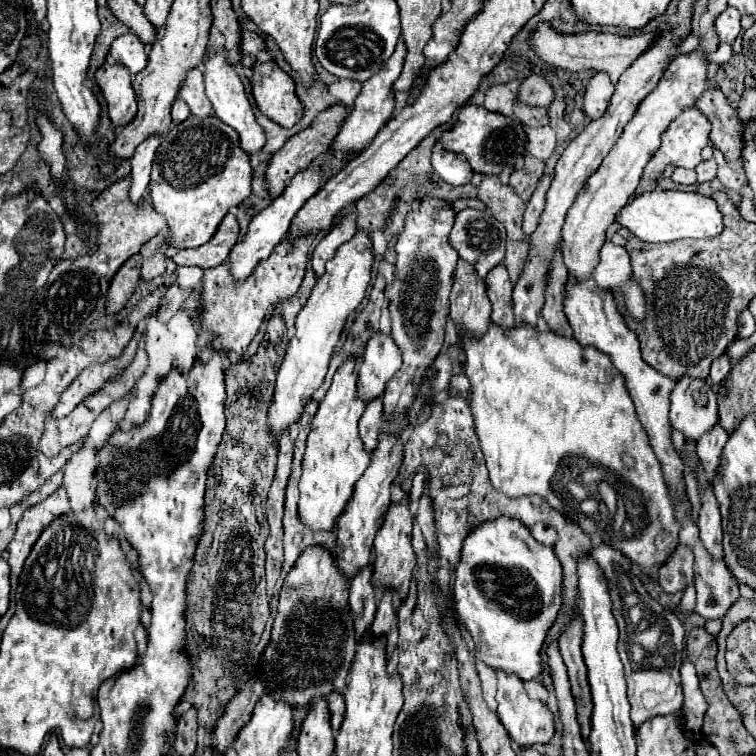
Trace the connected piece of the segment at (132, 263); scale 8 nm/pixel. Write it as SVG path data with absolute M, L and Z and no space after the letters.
M136 254L132 258L128 258L114 274L110 288L108 288L108 296L106 296L108 314L120 312L124 308L126 300L132 296L136 282L140 280L140 264L142 264L142 254Z

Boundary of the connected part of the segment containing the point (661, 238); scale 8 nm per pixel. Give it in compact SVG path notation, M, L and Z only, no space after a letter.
M652 190L632 198L616 216L622 228L628 228L642 242L672 242L680 238L710 238L722 228L722 214L712 198L696 192L672 192L672 190Z

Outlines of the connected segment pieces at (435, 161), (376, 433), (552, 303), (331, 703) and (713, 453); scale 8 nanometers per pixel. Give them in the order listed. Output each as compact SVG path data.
M440 144L434 146L432 150L432 168L440 174L444 182L454 184L454 186L466 184L468 178L472 176L472 168L468 160L456 152L444 150Z
M382 396L376 400L370 400L362 418L360 418L360 438L364 442L364 448L372 454L378 446L380 434L382 434L382 424L386 422L384 418L384 406L382 406Z
M560 250L556 252L552 260L552 270L548 278L546 288L546 304L542 308L542 318L546 320L550 330L560 330L568 320L564 316L564 296L566 296L566 282L568 282L568 270L562 262Z
M332 692L328 694L328 708L330 708L330 716L332 716L332 732L336 734L340 730L342 718L344 718L344 696L340 692Z
M716 424L712 430L708 430L700 440L698 440L698 456L704 464L704 470L708 474L708 480L714 478L714 472L716 472L716 466L720 462L720 452L724 448L728 440L728 432Z

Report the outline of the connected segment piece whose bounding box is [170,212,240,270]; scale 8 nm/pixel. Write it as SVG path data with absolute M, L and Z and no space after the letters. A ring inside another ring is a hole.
M230 212L230 214L226 214L222 224L218 226L216 234L204 246L178 250L170 260L176 266L200 266L204 270L206 268L216 268L228 258L232 246L238 242L238 232L240 232L238 220Z

